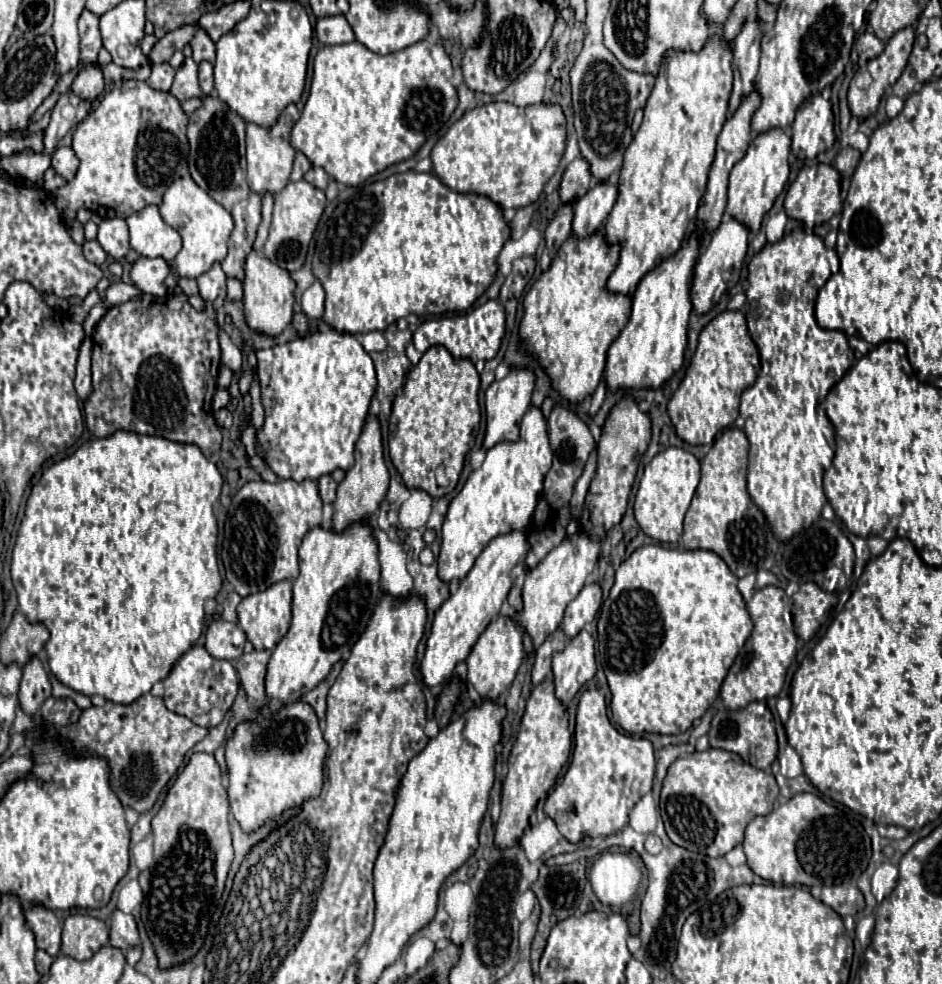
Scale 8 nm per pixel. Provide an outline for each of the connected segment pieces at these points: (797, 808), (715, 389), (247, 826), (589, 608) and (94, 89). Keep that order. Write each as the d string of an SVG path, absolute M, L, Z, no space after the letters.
M798 793L770 815L756 817L746 827L744 853L748 867L774 885L824 887L838 883L856 883L870 861L870 837L854 811L840 811L824 803L818 795Z
M724 311L718 317L714 317L700 333L698 339L698 349L686 369L684 379L680 381L676 393L668 401L668 415L672 419L672 425L676 429L676 435L690 443L690 445L706 445L712 443L716 433L730 427L736 417L738 417L738 405L740 405L740 395L746 387L750 387L760 373L760 355L758 349L748 333L746 319L740 311Z
M302 701L268 717L238 723L226 741L226 765L230 811L242 831L254 833L286 809L302 807L304 801L318 797L324 779L324 757L326 741L318 717L312 707Z
M598 583L586 585L580 591L580 595L566 607L564 633L568 637L578 635L580 629L596 617L600 605L602 605L602 589L600 589L600 585Z
M84 65L74 77L72 91L82 99L96 99L104 93L104 73L100 65Z

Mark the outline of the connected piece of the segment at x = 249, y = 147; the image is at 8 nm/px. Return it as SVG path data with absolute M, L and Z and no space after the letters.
M292 103L280 113L278 121L272 127L248 123L248 127L246 127L246 159L248 159L248 185L252 191L256 191L260 195L264 195L266 191L278 193L288 183L294 153L296 153L290 145L290 131L292 131L294 123L298 121L298 117L300 117L300 111Z

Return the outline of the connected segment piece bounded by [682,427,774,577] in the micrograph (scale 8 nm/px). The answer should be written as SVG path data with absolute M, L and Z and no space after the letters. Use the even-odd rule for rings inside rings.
M730 427L718 435L702 461L702 479L686 511L682 543L688 551L708 549L724 559L736 577L746 577L764 569L768 547L774 541L772 525L750 499L746 489L748 439L742 429Z

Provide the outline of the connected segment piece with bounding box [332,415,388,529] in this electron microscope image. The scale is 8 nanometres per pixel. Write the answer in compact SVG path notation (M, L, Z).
M376 415L366 417L362 435L356 441L354 457L356 457L354 467L346 471L344 481L338 485L338 497L334 501L334 517L332 517L334 529L342 529L342 525L350 525L350 521L358 521L358 517L368 519L376 511L376 507L382 503L382 499L388 491L388 469L384 463L382 433L380 433L380 421Z

